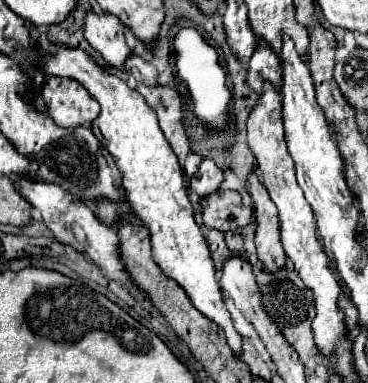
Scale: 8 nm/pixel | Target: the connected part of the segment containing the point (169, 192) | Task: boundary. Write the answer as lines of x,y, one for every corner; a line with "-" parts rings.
67,46
55,48
57,54
47,54
47,62
45,58
41,58
41,72
77,80
101,104
101,114
91,124
91,130
97,136
99,144
113,156
113,162
123,176
127,202
151,234
153,260
169,278
173,278
187,292
193,306
227,334
227,342
233,354
241,358
243,338
235,330
231,314
223,302
221,286
215,278
215,264
209,244
199,224
195,222
195,212
183,184
183,170
177,164
177,156
159,128
157,114
153,112
153,108
149,108
149,104
137,90
131,90
121,78
111,76
109,72
99,68
83,50
73,50

